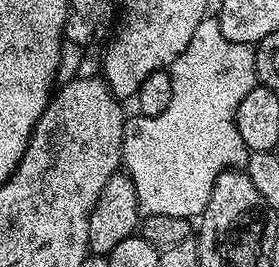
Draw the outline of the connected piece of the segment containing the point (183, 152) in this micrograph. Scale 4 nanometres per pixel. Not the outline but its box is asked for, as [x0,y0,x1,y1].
[122,17,258,219]

